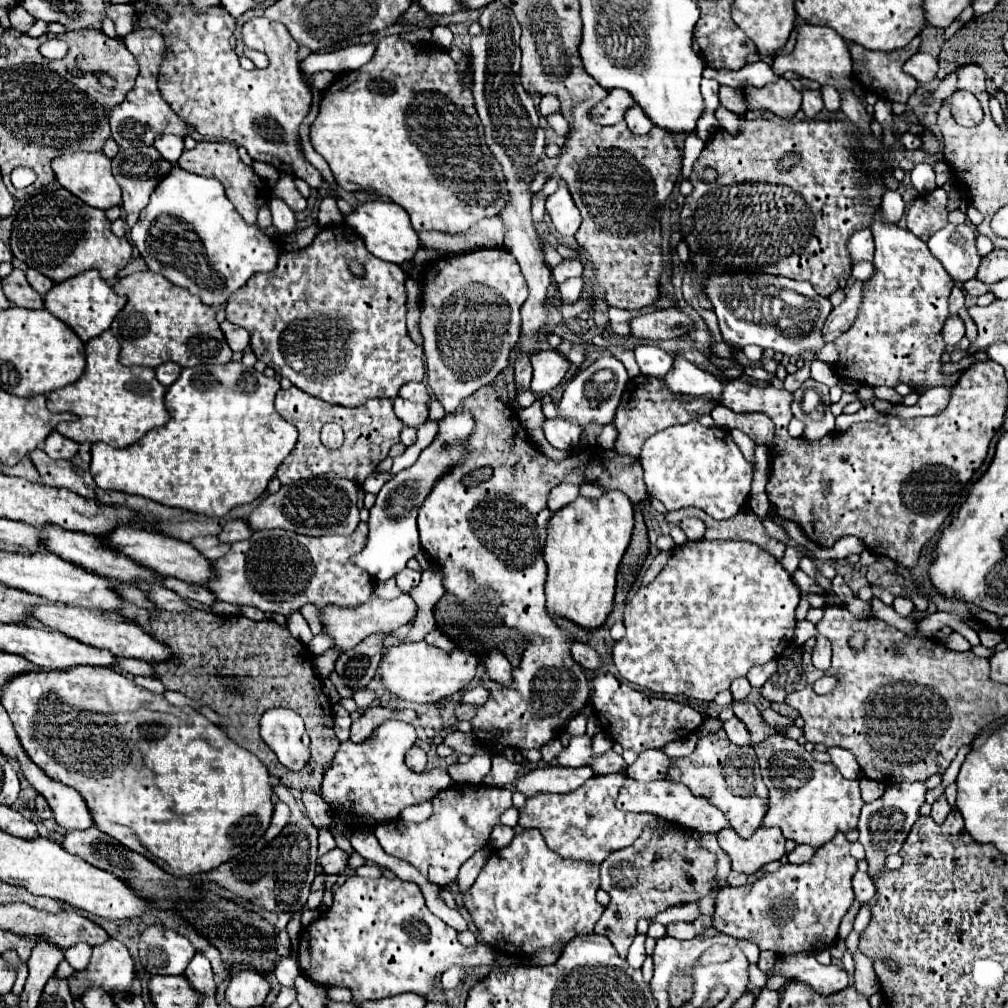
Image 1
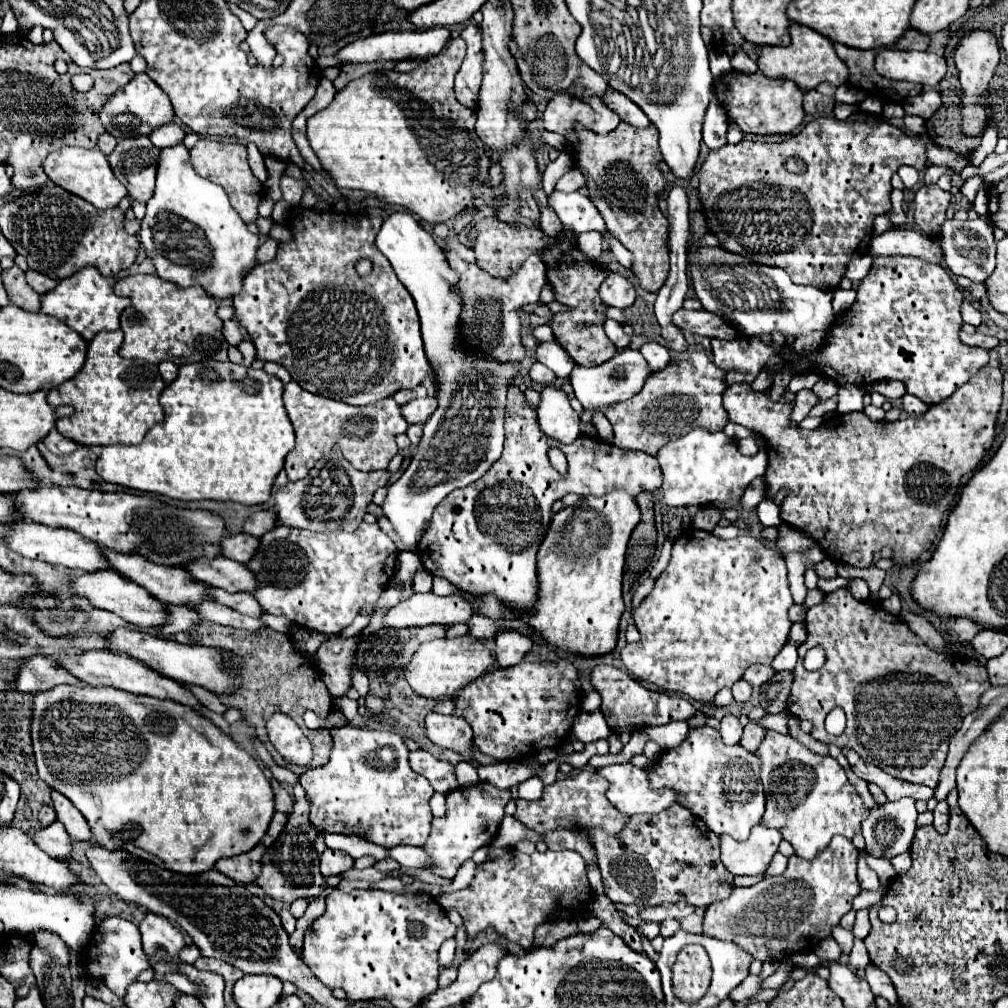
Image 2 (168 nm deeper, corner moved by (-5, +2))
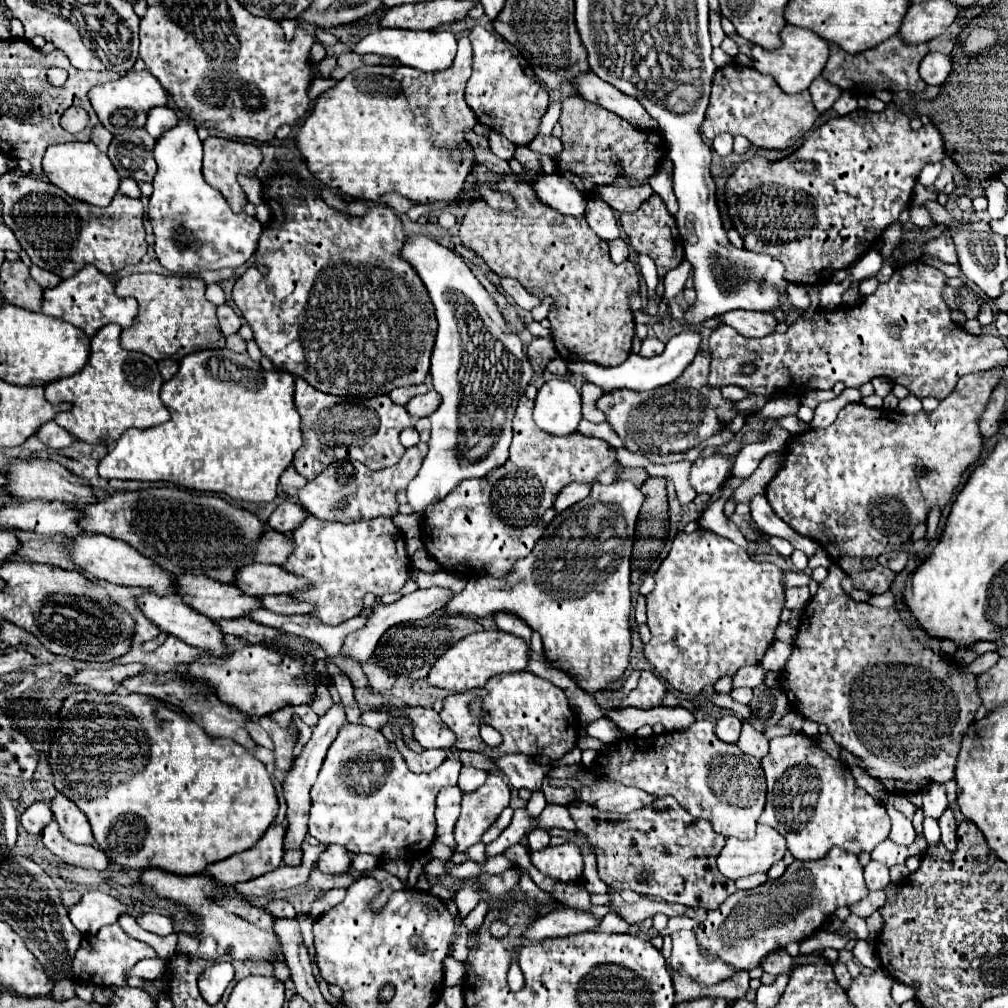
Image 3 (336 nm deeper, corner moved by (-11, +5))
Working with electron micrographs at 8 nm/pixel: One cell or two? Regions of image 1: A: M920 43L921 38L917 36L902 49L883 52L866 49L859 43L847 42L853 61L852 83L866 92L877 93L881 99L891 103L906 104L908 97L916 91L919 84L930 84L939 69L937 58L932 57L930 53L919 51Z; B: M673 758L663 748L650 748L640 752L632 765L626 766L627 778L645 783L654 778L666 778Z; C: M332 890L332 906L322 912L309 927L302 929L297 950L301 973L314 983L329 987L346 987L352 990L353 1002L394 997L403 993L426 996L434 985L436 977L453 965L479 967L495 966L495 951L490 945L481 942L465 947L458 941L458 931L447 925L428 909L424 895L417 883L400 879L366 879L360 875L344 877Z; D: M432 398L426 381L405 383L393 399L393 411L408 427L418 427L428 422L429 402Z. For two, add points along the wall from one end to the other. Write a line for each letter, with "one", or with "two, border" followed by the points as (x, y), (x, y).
A: two, border (918, 49), (902, 67), (918, 84)
B: one
C: one
D: two, border (398, 396), (410, 401), (427, 404)

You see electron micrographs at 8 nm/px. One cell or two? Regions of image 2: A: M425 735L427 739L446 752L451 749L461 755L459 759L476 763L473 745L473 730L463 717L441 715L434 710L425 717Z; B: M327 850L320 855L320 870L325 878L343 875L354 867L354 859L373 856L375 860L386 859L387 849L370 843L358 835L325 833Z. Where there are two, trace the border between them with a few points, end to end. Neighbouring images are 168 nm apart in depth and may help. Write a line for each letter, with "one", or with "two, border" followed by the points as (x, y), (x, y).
A: one
B: two, border (328, 848), (340, 849), (353, 859)

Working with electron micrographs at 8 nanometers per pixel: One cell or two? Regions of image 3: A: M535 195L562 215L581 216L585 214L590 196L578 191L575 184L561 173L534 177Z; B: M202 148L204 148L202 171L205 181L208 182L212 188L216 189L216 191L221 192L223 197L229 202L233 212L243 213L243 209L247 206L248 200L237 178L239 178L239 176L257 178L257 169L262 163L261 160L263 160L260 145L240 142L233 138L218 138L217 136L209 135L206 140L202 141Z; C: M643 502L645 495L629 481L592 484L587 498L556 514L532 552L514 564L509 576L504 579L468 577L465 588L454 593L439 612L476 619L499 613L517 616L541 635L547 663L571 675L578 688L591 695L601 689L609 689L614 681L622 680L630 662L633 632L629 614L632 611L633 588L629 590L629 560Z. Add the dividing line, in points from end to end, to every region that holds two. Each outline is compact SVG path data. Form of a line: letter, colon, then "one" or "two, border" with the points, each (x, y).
A: one
B: one
C: one

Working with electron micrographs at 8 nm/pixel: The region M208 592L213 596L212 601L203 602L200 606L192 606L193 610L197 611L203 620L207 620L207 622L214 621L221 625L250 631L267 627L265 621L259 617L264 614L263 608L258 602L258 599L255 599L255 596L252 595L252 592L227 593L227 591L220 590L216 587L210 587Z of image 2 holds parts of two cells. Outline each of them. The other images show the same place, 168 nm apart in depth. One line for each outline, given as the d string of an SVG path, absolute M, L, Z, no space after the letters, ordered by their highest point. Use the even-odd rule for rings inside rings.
M210 587L208 592L213 596L213 600L220 603L220 605L231 607L231 609L243 615L259 617L264 614L261 604L258 602L258 599L255 599L252 592L227 593L227 591L216 587Z
M216 601L203 602L200 606L192 606L193 610L199 613L203 620L214 621L215 623L230 626L233 628L242 628L250 631L260 630L267 627L261 617L251 617L243 615L231 607L220 605Z

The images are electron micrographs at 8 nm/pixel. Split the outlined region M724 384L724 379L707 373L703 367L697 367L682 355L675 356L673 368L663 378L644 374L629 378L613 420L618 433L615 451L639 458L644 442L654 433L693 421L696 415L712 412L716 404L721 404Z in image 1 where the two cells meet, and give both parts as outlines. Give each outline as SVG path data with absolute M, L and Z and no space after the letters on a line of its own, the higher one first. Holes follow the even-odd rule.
M682 355L675 356L675 362L669 373L663 377L666 390L687 396L707 396L712 403L721 404L724 379L707 373L703 367L697 367Z
M644 374L629 378L613 420L618 433L615 451L620 455L639 458L644 442L654 433L693 421L696 415L709 414L715 407L716 404L707 396L687 396L666 390L663 378L647 377Z

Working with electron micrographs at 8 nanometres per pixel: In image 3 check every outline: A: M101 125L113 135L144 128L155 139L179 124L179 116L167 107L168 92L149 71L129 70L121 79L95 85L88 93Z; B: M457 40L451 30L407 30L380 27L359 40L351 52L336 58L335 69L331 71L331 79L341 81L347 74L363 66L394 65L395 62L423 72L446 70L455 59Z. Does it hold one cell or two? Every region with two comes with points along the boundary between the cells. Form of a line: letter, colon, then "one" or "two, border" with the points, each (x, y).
A: two, border (166, 106), (157, 105), (153, 107), (147, 114), (144, 127)
B: two, border (352, 51), (359, 54), (373, 53), (385, 55), (395, 61)

